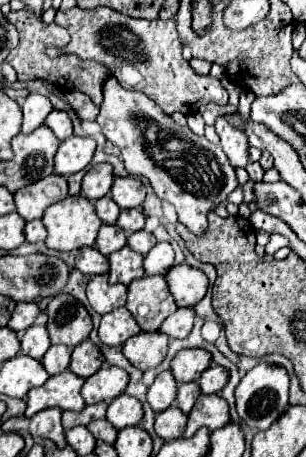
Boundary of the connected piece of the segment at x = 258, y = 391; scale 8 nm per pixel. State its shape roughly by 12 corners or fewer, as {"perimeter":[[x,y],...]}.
{"perimeter":[[259,363],[235,389],[237,413],[253,431],[289,407],[289,375]]}

